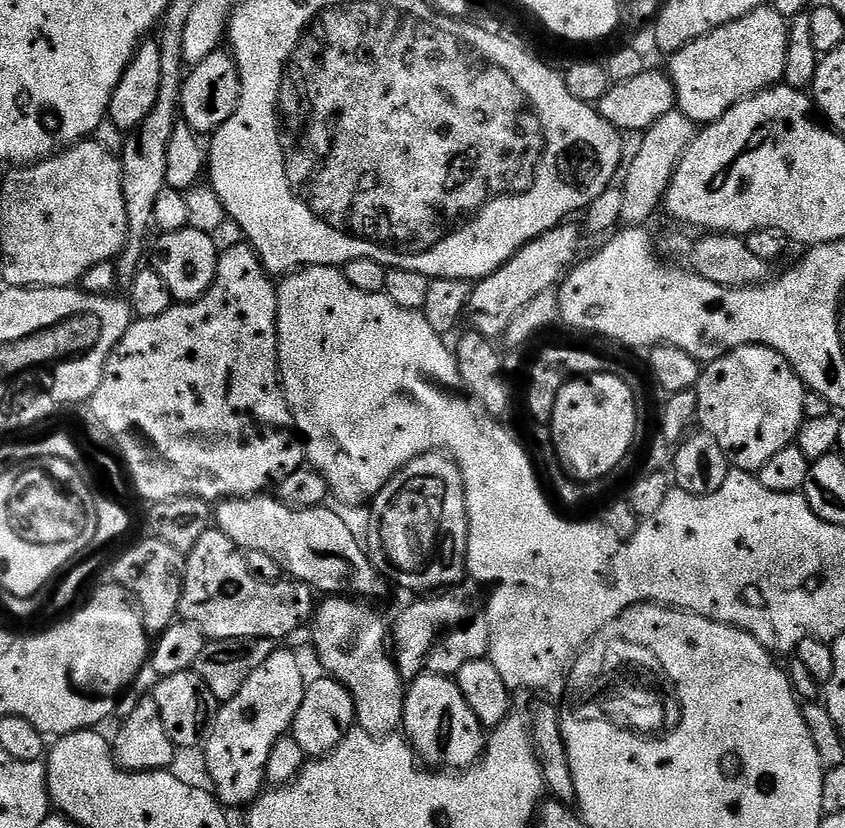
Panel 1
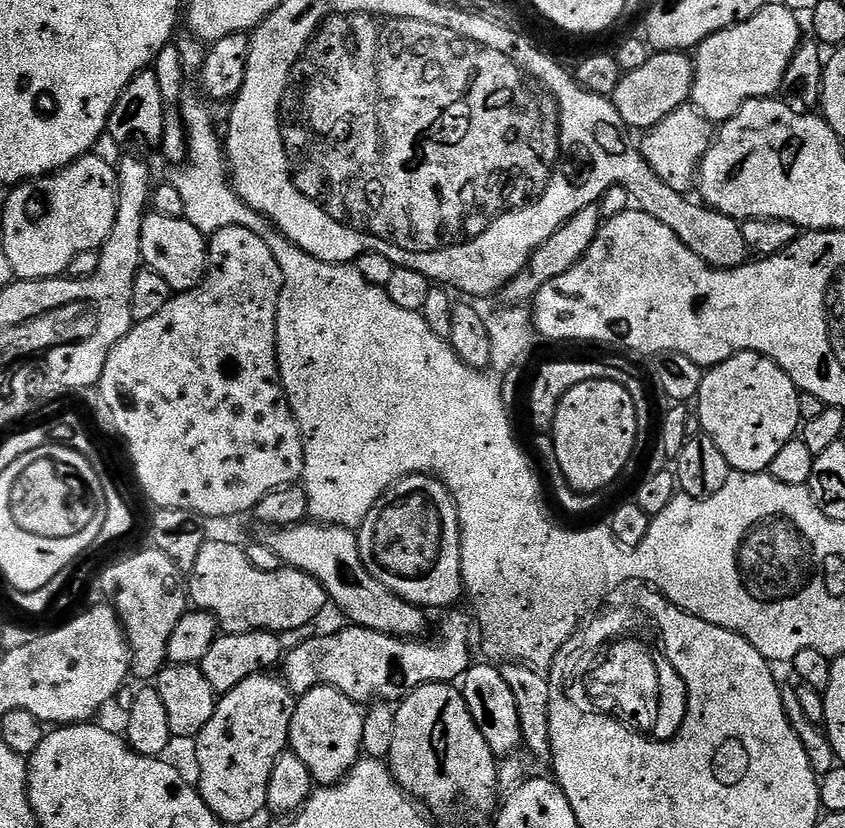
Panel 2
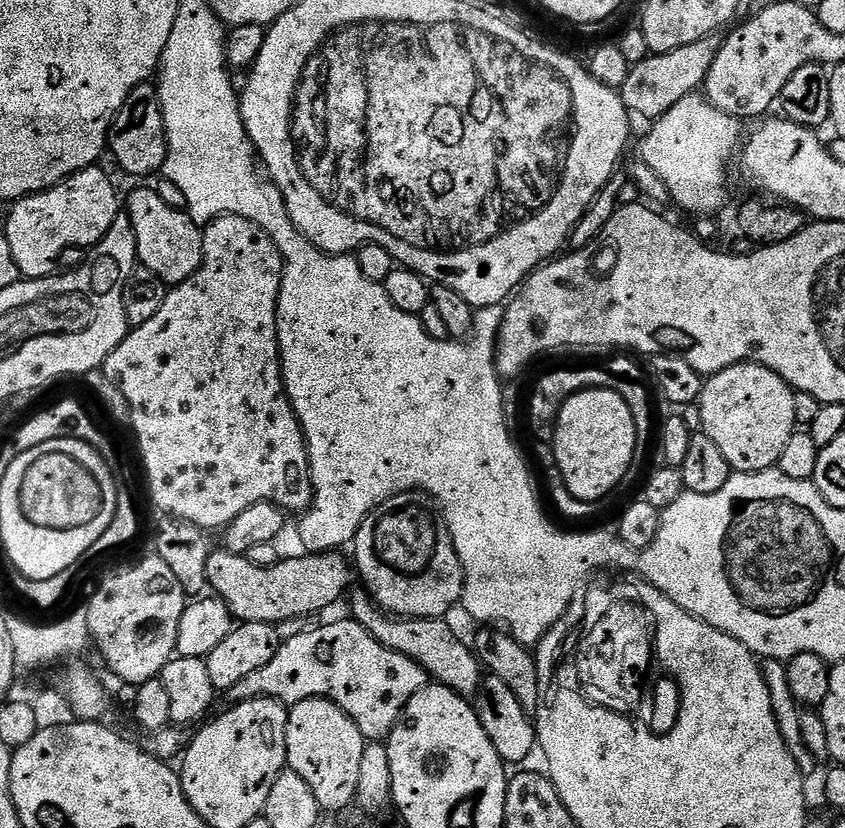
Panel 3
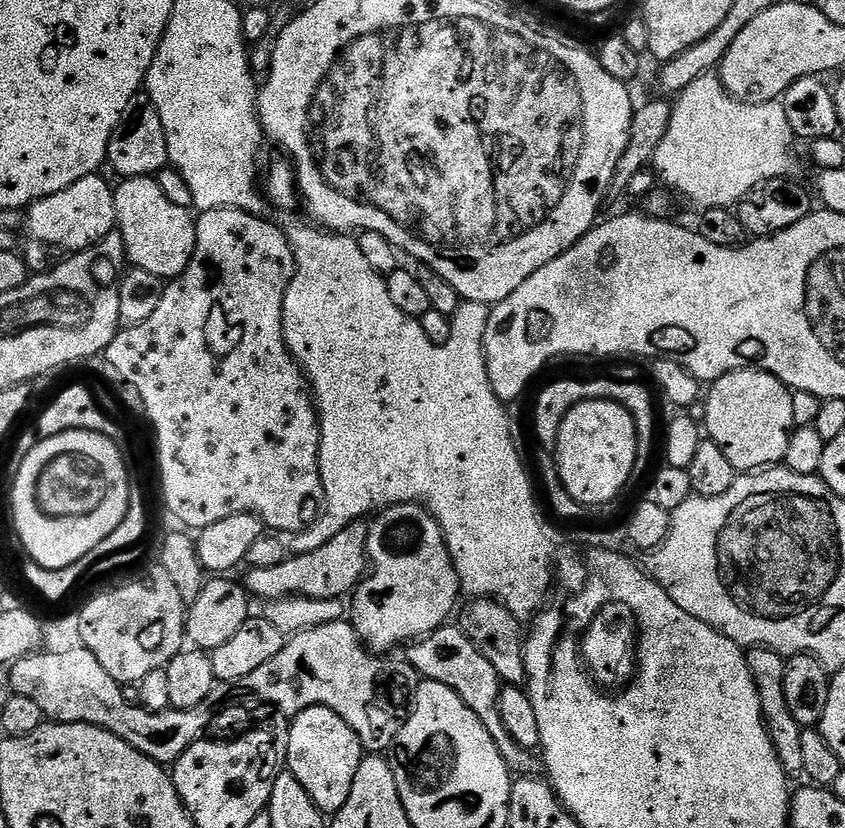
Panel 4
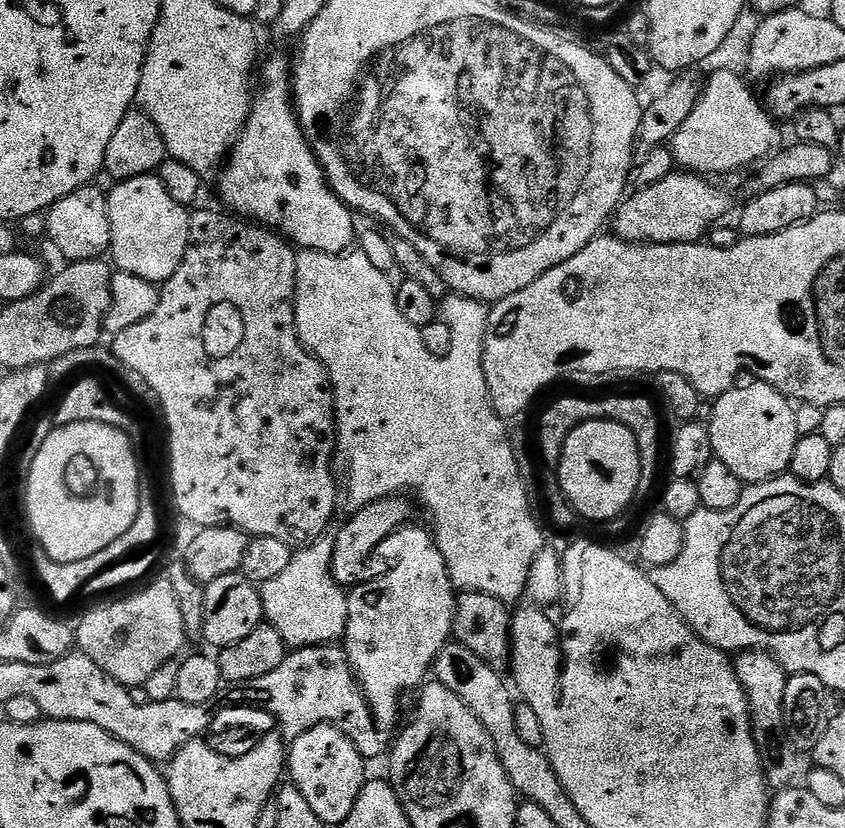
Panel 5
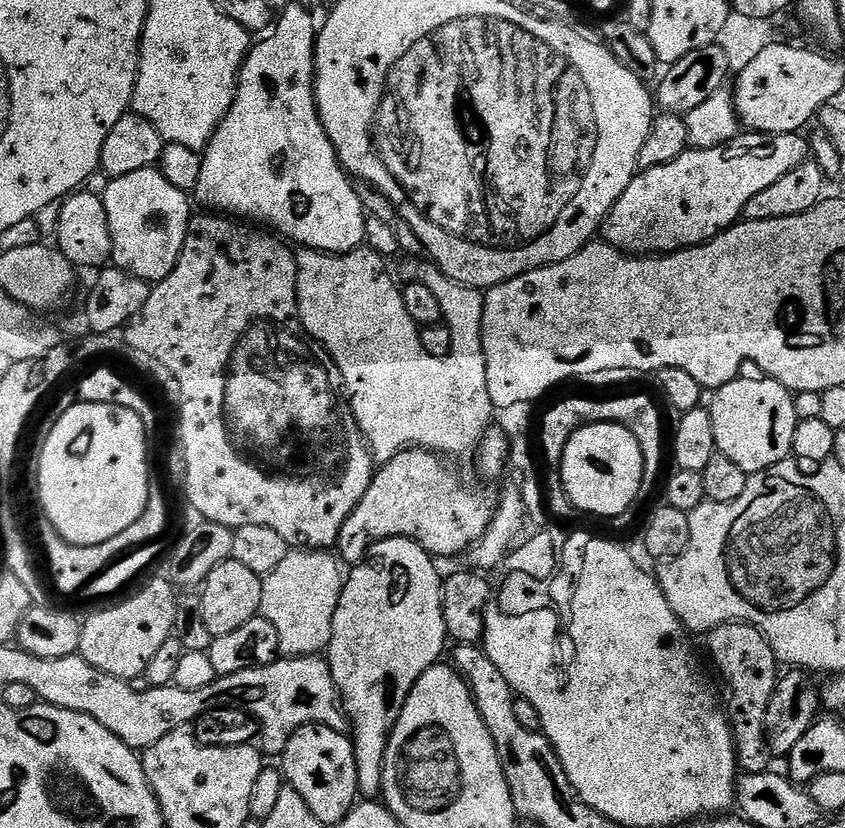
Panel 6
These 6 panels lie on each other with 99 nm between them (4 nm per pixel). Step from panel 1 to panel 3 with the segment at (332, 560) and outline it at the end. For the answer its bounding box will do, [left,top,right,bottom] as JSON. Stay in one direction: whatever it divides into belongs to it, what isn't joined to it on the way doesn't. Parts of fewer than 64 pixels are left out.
[351,591,482,697]

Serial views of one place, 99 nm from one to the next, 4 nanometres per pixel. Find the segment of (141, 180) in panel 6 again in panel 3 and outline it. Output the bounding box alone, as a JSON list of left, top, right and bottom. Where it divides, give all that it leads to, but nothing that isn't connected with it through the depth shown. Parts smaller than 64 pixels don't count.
[126,187,204,286]

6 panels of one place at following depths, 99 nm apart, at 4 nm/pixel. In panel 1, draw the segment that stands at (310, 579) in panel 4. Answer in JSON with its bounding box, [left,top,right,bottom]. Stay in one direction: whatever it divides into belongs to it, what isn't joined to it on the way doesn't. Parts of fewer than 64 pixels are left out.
[178,526,318,642]

